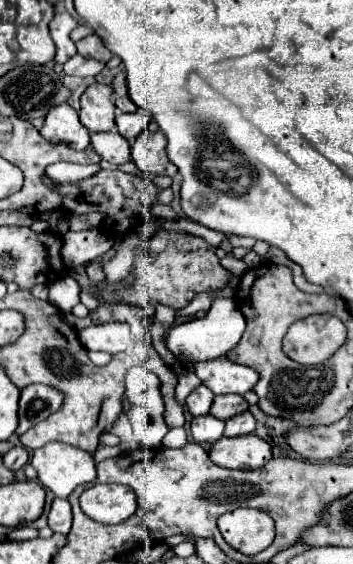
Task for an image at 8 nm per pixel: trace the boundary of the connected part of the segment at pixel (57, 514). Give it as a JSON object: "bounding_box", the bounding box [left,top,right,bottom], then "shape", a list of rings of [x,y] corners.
{"bounding_box":[49,497,71,535],"shape":[[[55,497],[51,503],[51,511],[49,511],[49,527],[55,533],[63,533],[67,535],[71,529],[71,505],[67,499]]]}

